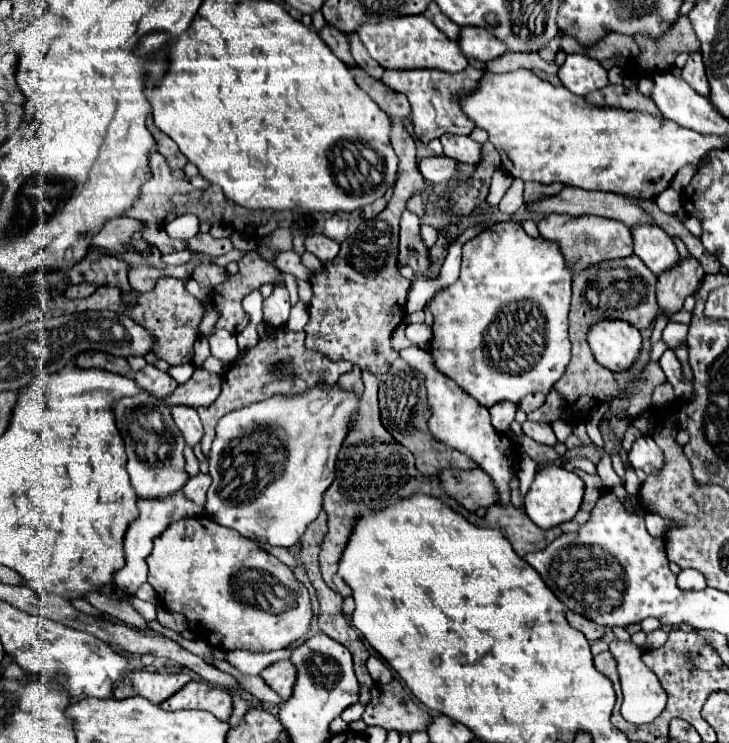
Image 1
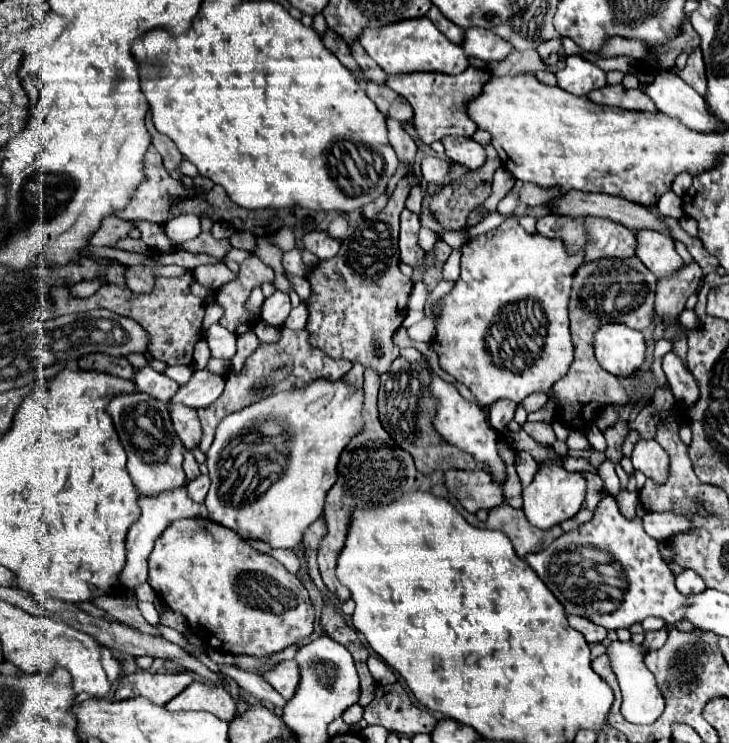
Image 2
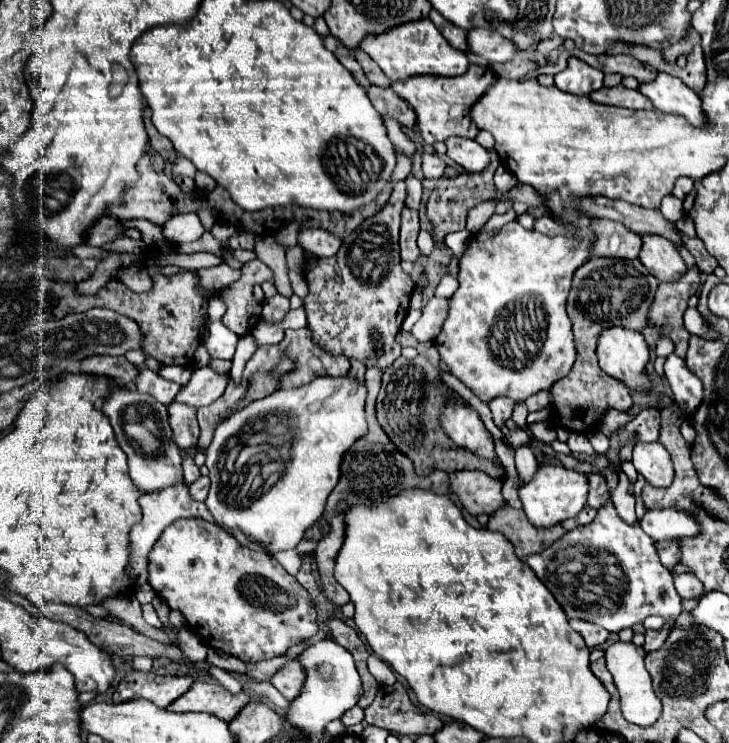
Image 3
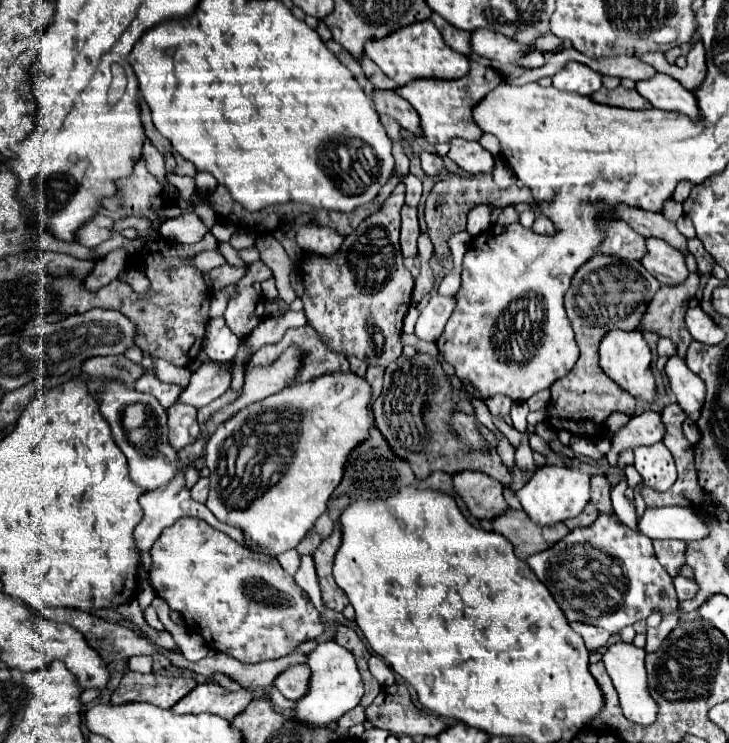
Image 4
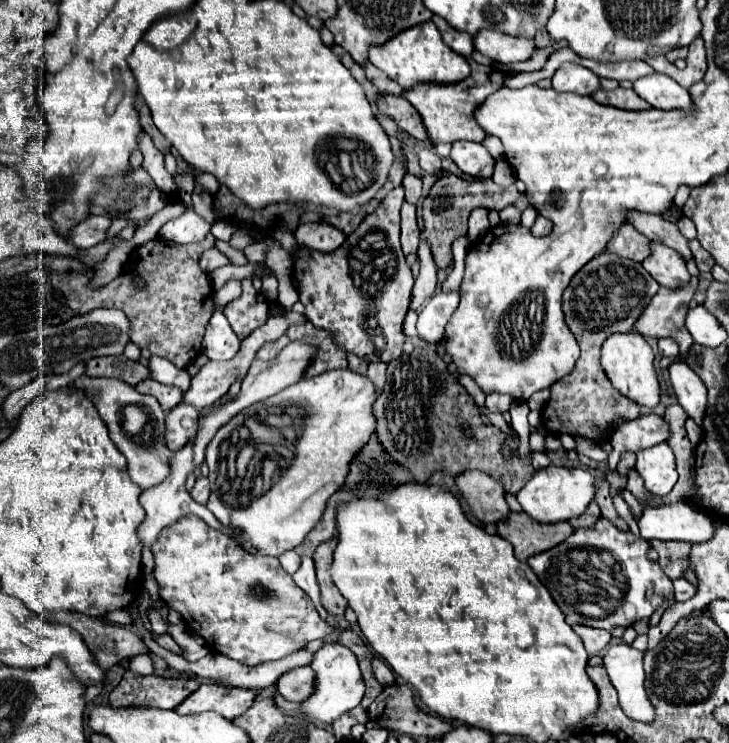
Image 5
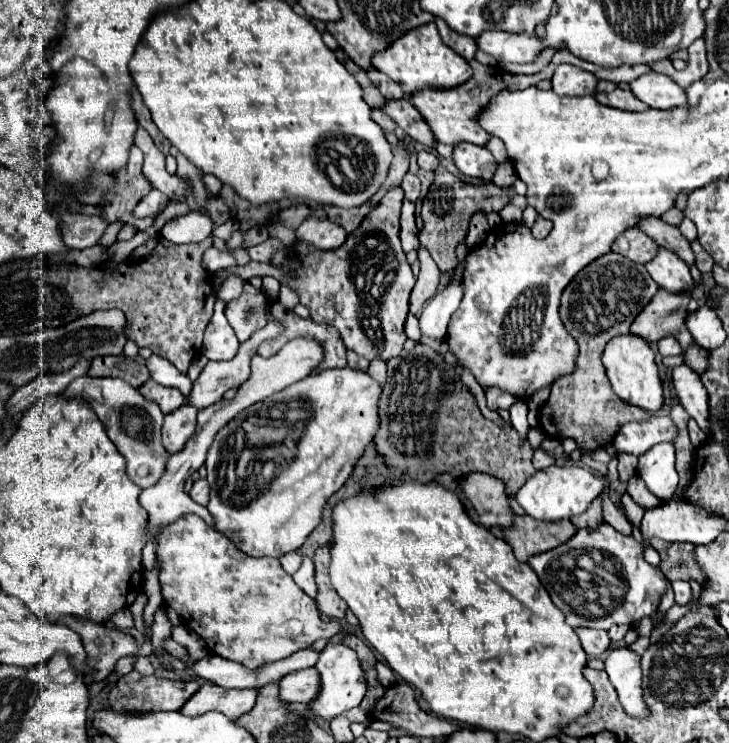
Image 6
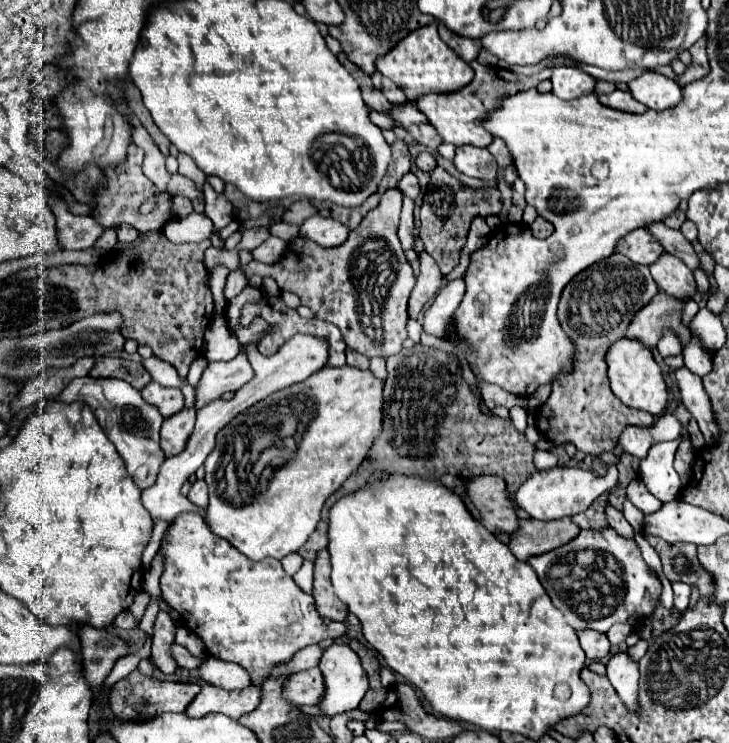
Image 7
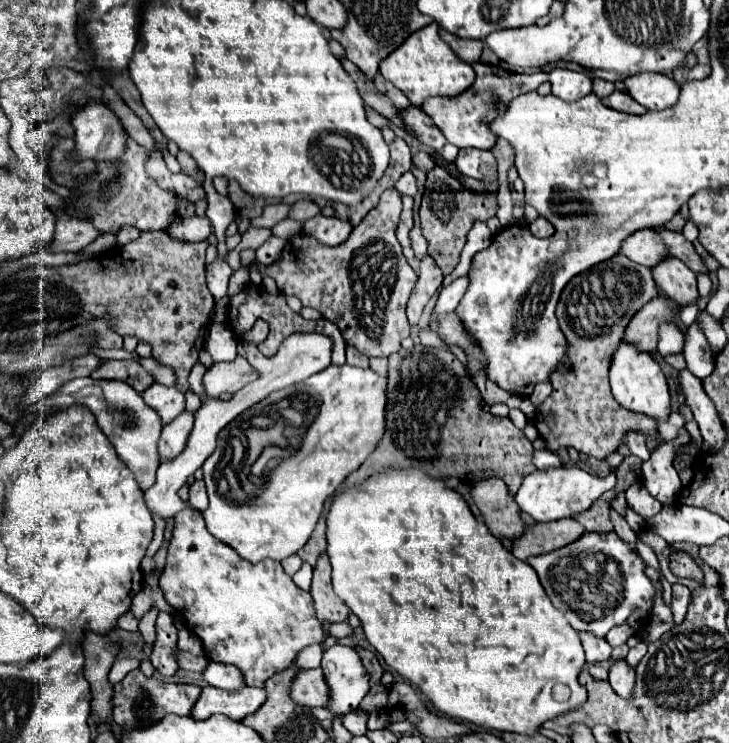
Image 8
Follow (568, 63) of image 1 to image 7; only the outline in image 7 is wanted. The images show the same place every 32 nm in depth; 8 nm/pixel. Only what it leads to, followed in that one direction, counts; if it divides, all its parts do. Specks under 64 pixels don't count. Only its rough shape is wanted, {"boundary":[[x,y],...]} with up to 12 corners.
{"boundary":[[574,66],[552,70],[552,92],[564,100],[594,92],[596,78]]}

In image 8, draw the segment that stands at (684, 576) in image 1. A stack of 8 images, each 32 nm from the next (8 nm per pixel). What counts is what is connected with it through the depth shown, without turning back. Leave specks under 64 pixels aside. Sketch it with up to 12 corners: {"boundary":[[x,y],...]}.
{"boundary":[[684,584],[672,586],[672,612],[676,624],[686,616],[690,590]]}

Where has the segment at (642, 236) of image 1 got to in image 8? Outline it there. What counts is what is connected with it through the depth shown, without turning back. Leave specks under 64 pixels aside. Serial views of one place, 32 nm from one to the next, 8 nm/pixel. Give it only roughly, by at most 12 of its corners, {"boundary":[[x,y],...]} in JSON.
{"boundary":[[668,256],[654,282],[680,306],[698,298],[696,274]]}

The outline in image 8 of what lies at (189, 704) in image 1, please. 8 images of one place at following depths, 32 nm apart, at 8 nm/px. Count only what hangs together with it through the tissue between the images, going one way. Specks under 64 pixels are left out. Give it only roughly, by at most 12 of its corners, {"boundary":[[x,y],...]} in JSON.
{"boundary":[[204,686],[190,716],[220,712],[234,720],[256,712],[264,688],[228,692]]}

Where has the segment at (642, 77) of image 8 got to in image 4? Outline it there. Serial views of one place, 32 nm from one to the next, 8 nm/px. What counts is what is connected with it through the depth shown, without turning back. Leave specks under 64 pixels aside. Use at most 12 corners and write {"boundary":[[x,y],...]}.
{"boundary":[[668,74],[636,82],[658,110],[698,120],[694,92]]}

